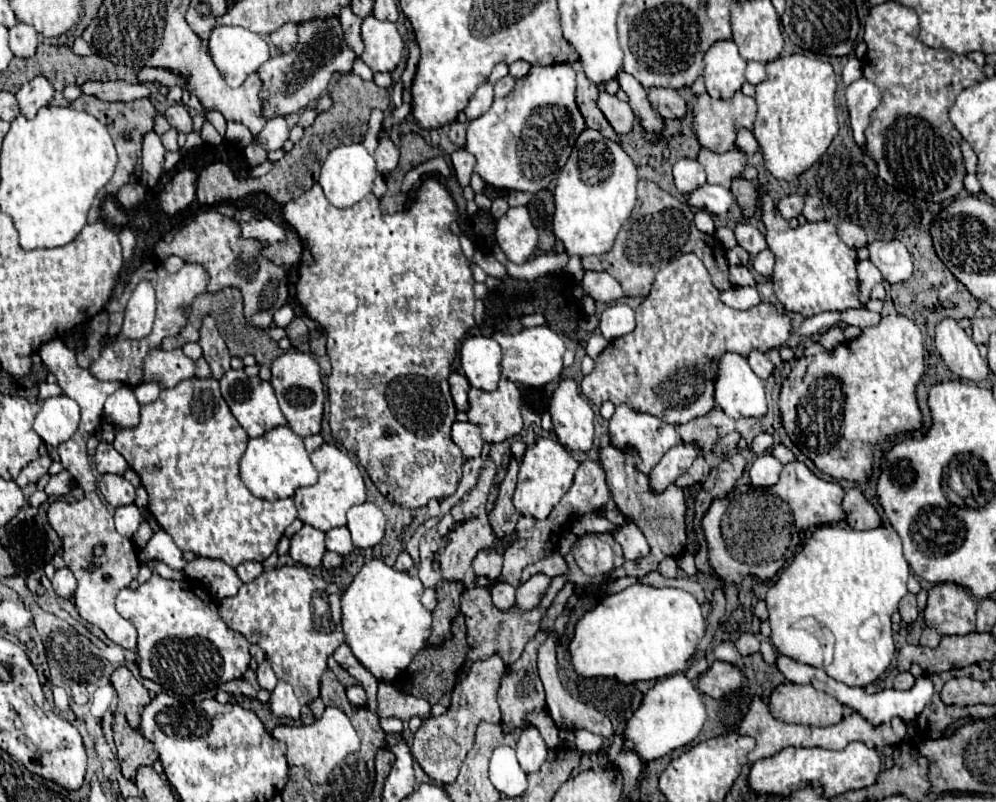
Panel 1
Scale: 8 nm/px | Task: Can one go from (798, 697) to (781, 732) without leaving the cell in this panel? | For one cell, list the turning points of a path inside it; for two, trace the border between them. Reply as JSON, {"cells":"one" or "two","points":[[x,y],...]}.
{"cells":"two","points":[[768,701],[770,711],[773,712],[774,717],[786,723],[809,725],[812,727],[831,727],[840,723],[844,716]]}

